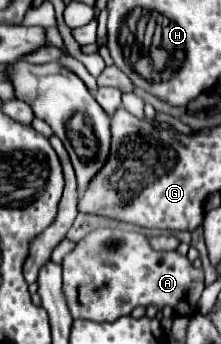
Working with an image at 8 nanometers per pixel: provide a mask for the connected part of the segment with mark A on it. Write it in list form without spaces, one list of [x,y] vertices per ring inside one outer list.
[[[96,229],[62,261],[64,295],[74,319],[116,321],[138,305],[170,305],[178,315],[194,315],[204,289],[204,273],[176,251],[154,251],[142,233]]]

